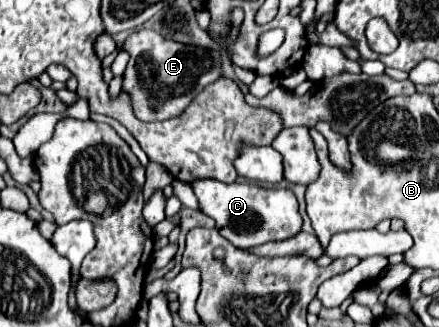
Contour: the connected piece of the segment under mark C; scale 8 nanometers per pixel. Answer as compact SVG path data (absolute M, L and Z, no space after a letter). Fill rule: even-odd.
M194 181L192 185L202 211L216 221L216 229L238 249L252 249L268 241L284 241L300 233L302 217L296 195L284 187L260 187L254 183L218 183ZM248 227L248 229L246 229Z

